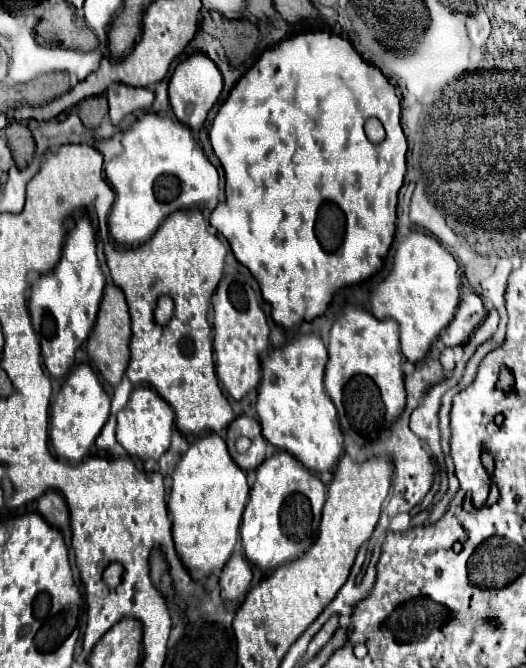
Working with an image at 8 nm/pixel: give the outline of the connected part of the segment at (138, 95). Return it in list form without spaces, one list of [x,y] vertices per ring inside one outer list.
[[[110,84],[106,90],[106,98],[110,104],[110,120],[118,126],[120,120],[134,112],[150,108],[154,102],[154,92],[150,88],[132,88],[126,84]]]

